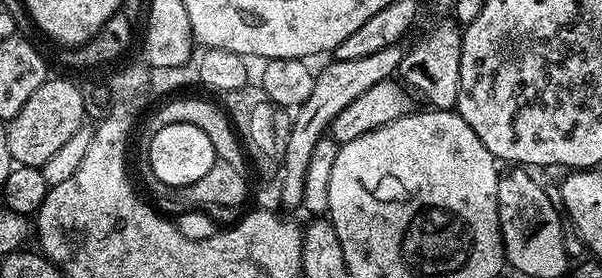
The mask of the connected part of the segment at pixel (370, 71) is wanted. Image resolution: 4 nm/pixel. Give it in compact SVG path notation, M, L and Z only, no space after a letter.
M400 44L383 47L383 51L375 51L375 55L367 55L363 59L343 59L342 61L330 60L329 66L313 78L311 93L306 101L296 110L293 125L289 129L287 151L283 155L279 186L281 185L281 201L285 205L301 205L303 199L303 179L307 177L307 163L311 163L311 151L315 151L315 143L320 137L326 136L332 121L339 111L343 111L349 103L354 102L375 83L390 80L396 74L403 56Z

